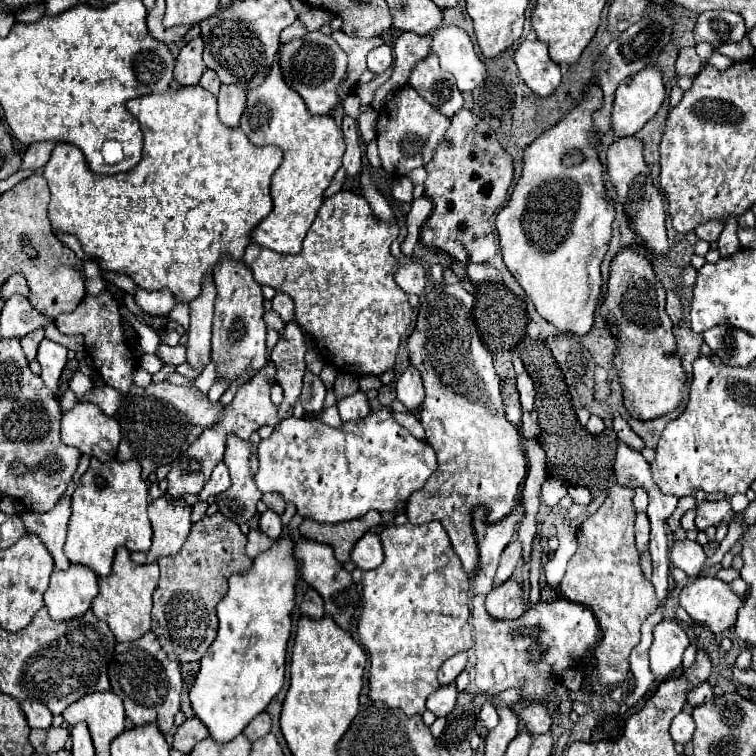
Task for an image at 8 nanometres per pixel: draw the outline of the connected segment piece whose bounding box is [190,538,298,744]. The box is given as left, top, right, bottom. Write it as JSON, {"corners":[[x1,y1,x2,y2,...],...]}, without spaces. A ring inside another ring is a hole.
{"corners":[[276,540,274,550,260,554,248,574,238,574,228,580,230,590,216,606,218,612,218,636,200,660,200,670,190,690,190,702,194,716,208,728,214,742,226,744,234,740,242,730,266,710,272,698,282,690,284,668,286,668,286,646,292,630,292,608,294,608,294,584,296,584,296,560,292,556,290,540]]}

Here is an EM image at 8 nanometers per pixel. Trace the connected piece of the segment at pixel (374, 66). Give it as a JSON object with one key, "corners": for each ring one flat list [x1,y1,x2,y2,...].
{"corners":[[382,44,368,54,368,68,376,74,382,74,392,64,392,48]]}

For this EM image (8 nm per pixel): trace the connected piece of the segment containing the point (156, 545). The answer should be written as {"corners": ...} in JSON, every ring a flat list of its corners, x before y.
{"corners":[[156,498,148,506,148,518,152,522,152,548,144,554,130,554,136,564,152,564,160,556,176,554,190,536,190,506,178,498]]}

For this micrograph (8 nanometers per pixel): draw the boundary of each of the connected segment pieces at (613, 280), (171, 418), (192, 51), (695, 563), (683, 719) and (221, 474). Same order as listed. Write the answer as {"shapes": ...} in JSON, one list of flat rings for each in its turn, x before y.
{"shapes":[[[640,246,616,254,610,266,608,292,600,312,608,318,616,340,618,354,614,366,624,390,624,406,636,420,654,420,678,408,684,394,686,372,676,354,676,336,670,316,664,310,664,286,654,276,646,250]],[[156,382,148,388,132,386,130,394,124,396,124,402,120,410,116,412,116,420,122,426,122,442,118,446,118,460,138,460,142,466,142,478,146,480,150,472,154,472,160,466,166,466,176,456,180,456,206,428,216,426,224,416,224,406,220,402,210,402,208,396,204,396,196,386,174,386,168,382]],[[194,38,180,50,174,66,174,80,180,86,196,86,200,76,204,74,206,66,202,62,202,48,204,48,202,40]],[[682,540,682,542,674,542,672,552,670,552,670,560,674,566,684,570,690,578,698,578,704,572,706,554,698,542]],[[680,712,674,718,672,726,670,726,670,734,672,734,672,738,674,738,676,744,690,742,692,734,694,734,694,720,692,720,692,716,688,712]],[[220,462,220,464,218,464,218,466,214,468,214,472,212,472,210,480,206,482,206,486,202,488,202,492,198,494,198,500,206,502,208,498,212,498,212,496,216,496,216,494,224,492,224,490,226,490,228,486,230,486,230,478,228,478,228,470,226,470,224,462]]]}

